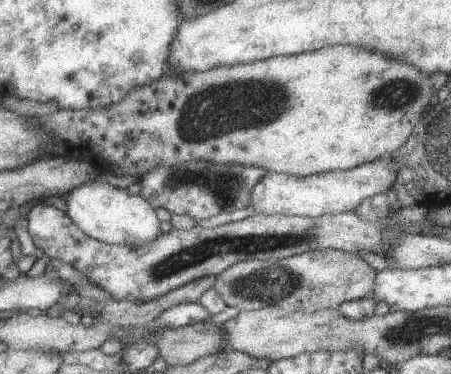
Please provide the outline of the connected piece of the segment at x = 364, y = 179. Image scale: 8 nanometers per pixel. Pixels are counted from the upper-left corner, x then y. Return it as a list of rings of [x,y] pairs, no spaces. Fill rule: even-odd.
[[[392,155],[355,166],[350,170],[328,171],[304,177],[270,172],[254,188],[252,207],[258,213],[265,215],[282,214],[302,216],[302,218],[318,218],[324,214],[350,212],[354,211],[366,198],[372,198],[382,192],[387,193],[394,186],[396,178],[398,178],[398,164]]]

